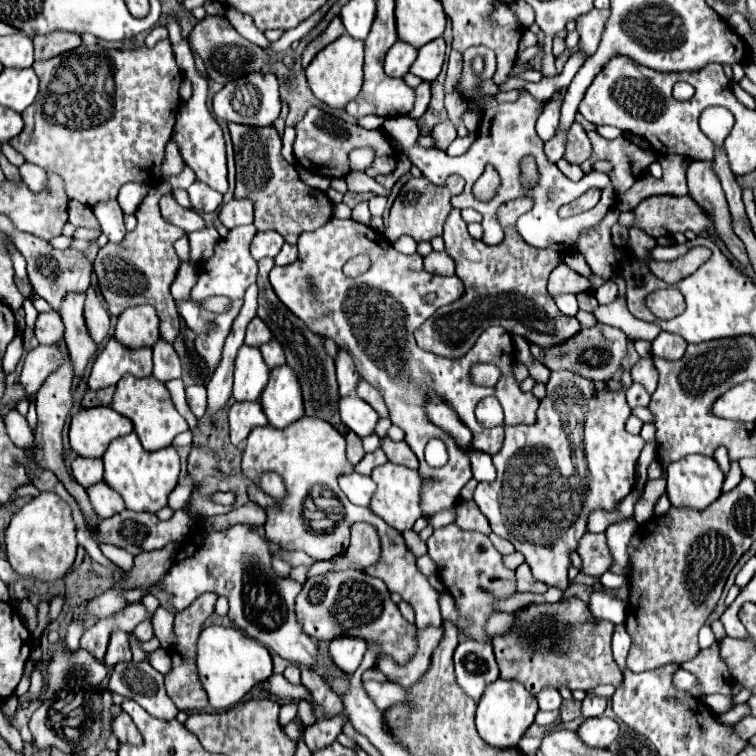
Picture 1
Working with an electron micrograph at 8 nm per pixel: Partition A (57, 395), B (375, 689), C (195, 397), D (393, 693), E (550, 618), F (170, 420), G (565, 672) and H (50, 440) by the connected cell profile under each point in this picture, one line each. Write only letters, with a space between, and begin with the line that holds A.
A H
B D
C
E G
F

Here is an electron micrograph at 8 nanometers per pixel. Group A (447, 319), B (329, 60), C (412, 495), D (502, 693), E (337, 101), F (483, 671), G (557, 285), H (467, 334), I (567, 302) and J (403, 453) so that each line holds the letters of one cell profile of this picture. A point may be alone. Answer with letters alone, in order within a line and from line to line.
A H
B E
C
D
F
G
I
J

